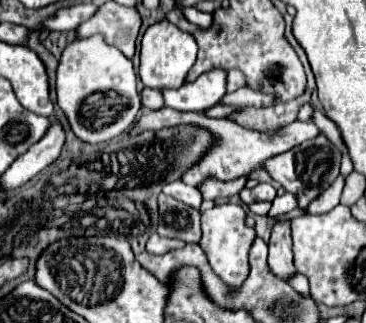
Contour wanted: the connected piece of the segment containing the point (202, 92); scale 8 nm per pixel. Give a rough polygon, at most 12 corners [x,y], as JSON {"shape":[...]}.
{"shape":[[225,70],[163,88],[165,106],[203,112],[225,94]]}

